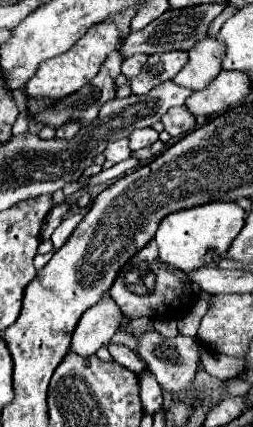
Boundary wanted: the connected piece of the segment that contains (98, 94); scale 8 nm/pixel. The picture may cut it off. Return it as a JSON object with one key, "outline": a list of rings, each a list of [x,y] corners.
{"outline":[[[115,49],[113,53],[109,53],[109,57],[105,59],[105,63],[101,65],[101,71],[97,73],[97,77],[87,83],[81,91],[57,101],[55,105],[51,105],[51,101],[35,101],[35,99],[29,99],[29,113],[33,115],[33,119],[37,123],[43,123],[43,125],[49,125],[49,127],[59,127],[63,125],[65,121],[71,121],[71,119],[79,119],[81,125],[89,125],[89,121],[93,121],[101,109],[103,103],[107,103],[109,99],[115,97],[115,79],[117,75],[121,73],[121,63],[123,63],[123,55],[119,49]]]}

